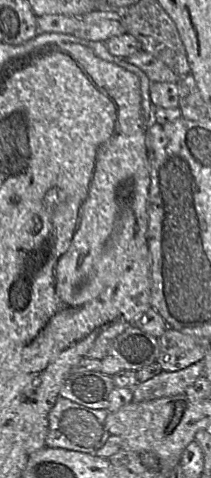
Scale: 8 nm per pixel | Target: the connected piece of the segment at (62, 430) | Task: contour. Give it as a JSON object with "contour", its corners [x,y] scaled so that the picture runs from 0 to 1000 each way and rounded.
{"contour":[[[275,828],[227,868],[213,933],[450,950],[526,912],[498,891],[507,856],[436,856]]]}

